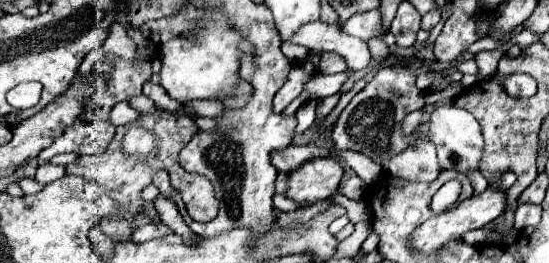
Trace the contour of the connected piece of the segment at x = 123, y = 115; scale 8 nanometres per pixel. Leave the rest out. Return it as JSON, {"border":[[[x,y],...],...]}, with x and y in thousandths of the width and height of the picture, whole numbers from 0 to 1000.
{"border":[[[217,392],[209,399],[209,414],[202,422],[202,468],[206,475],[239,475],[242,460],[253,452],[253,430],[235,399],[235,392]]]}

